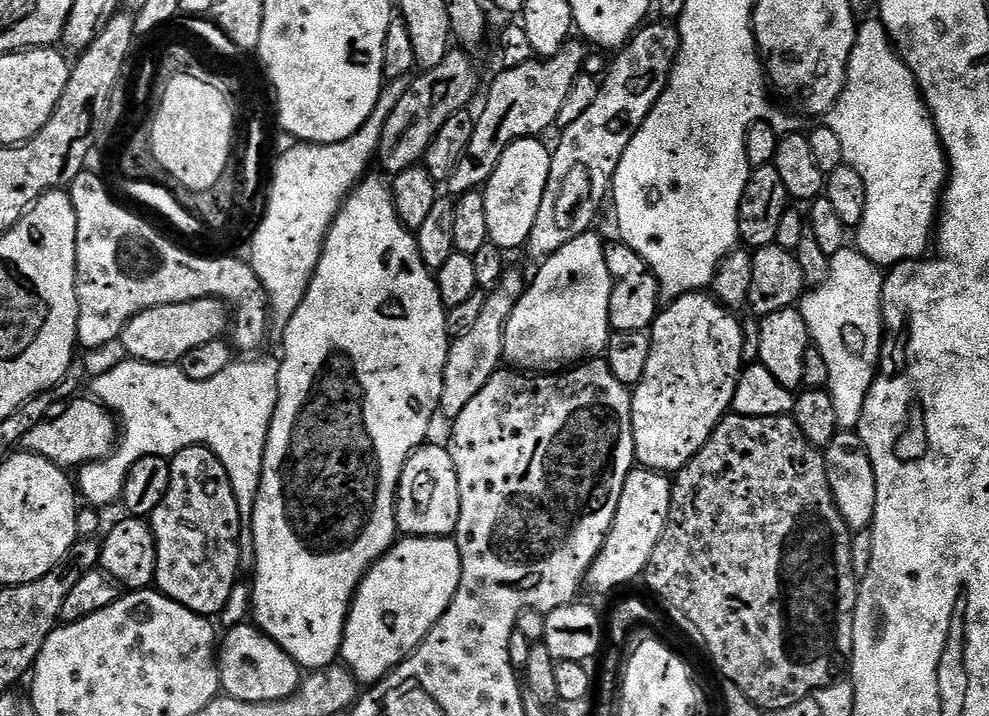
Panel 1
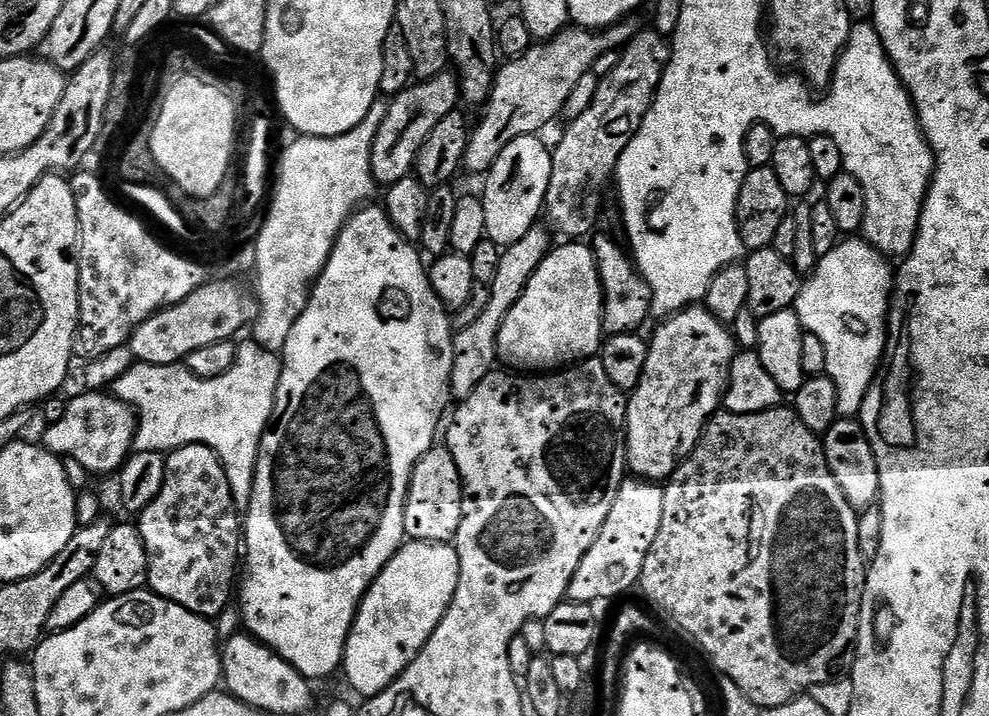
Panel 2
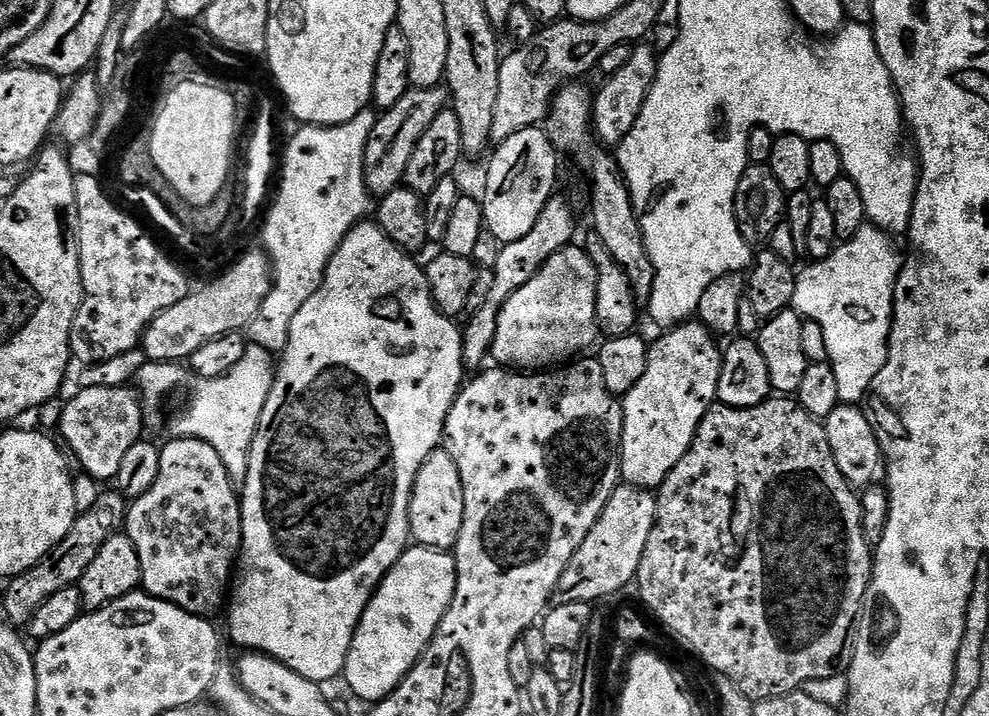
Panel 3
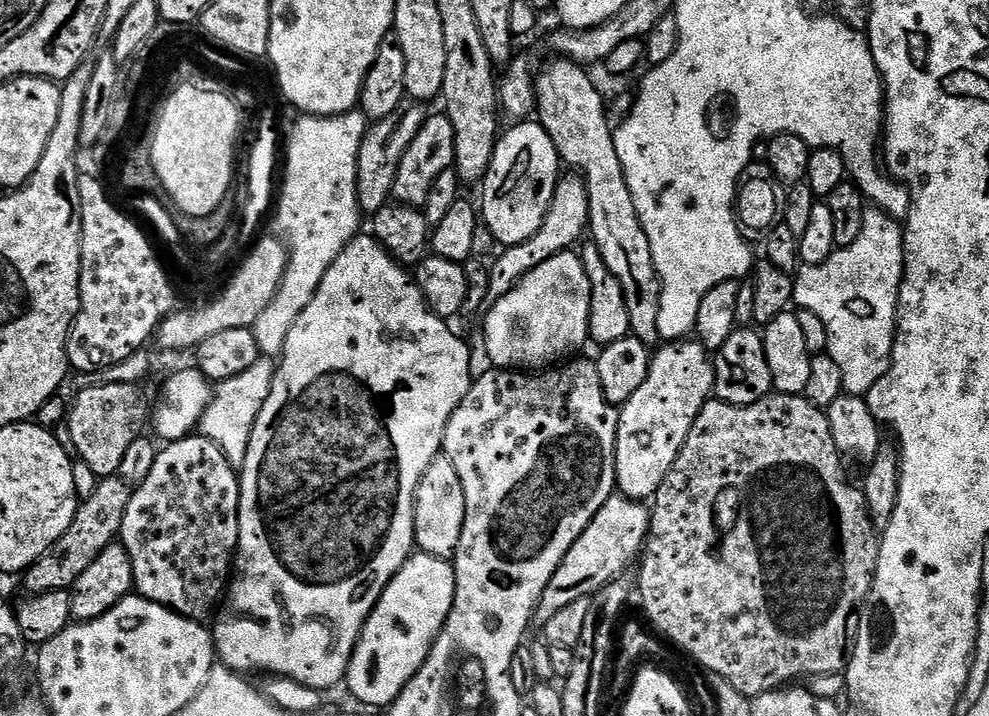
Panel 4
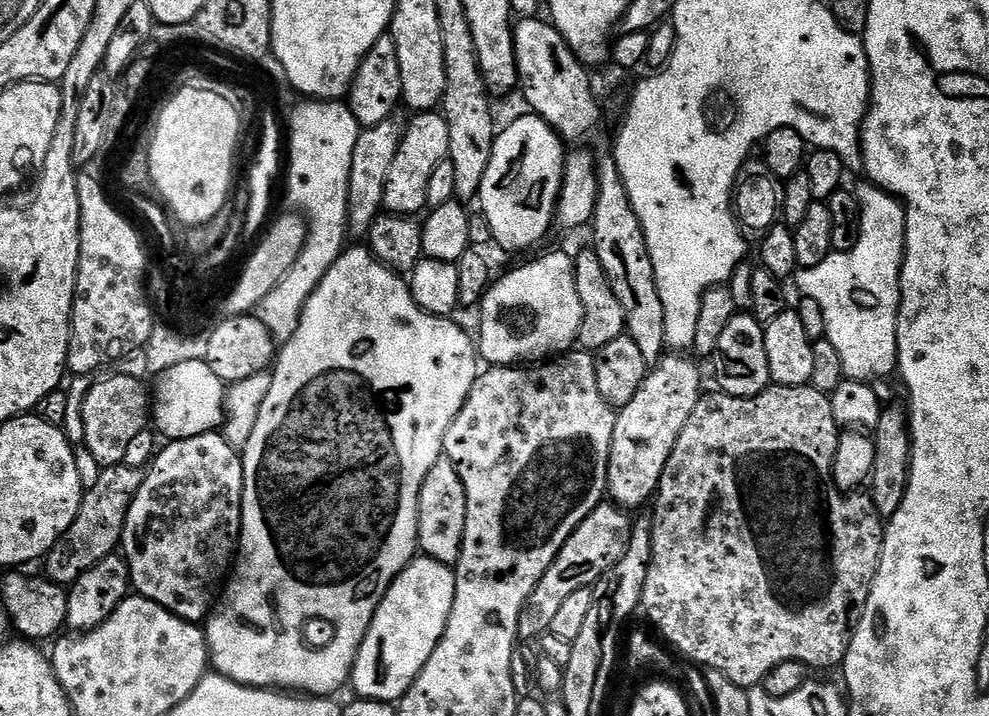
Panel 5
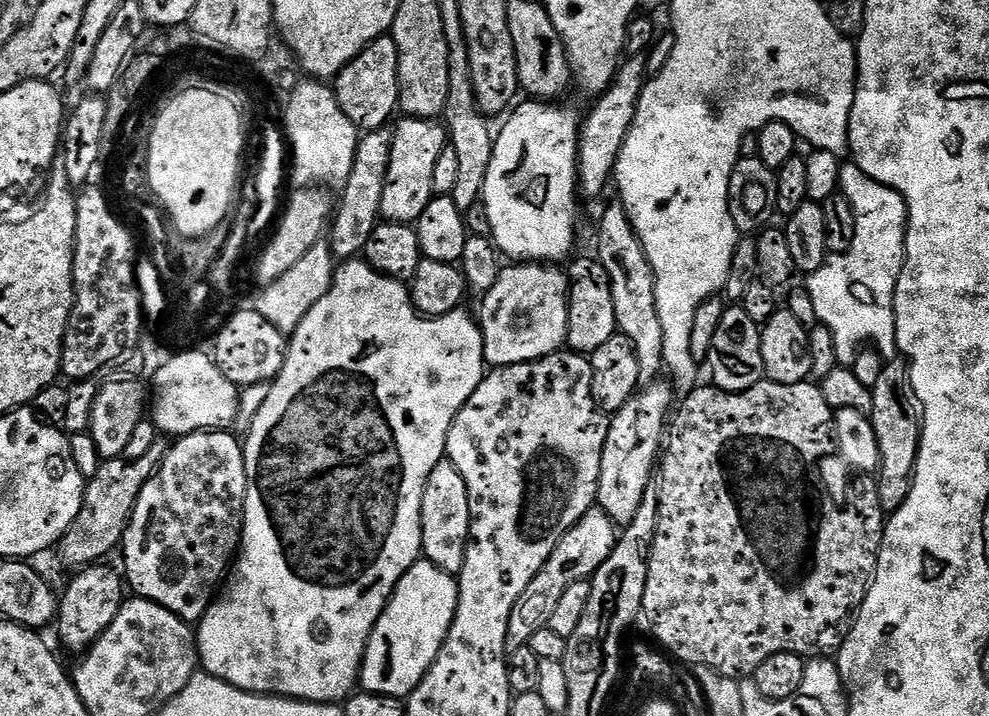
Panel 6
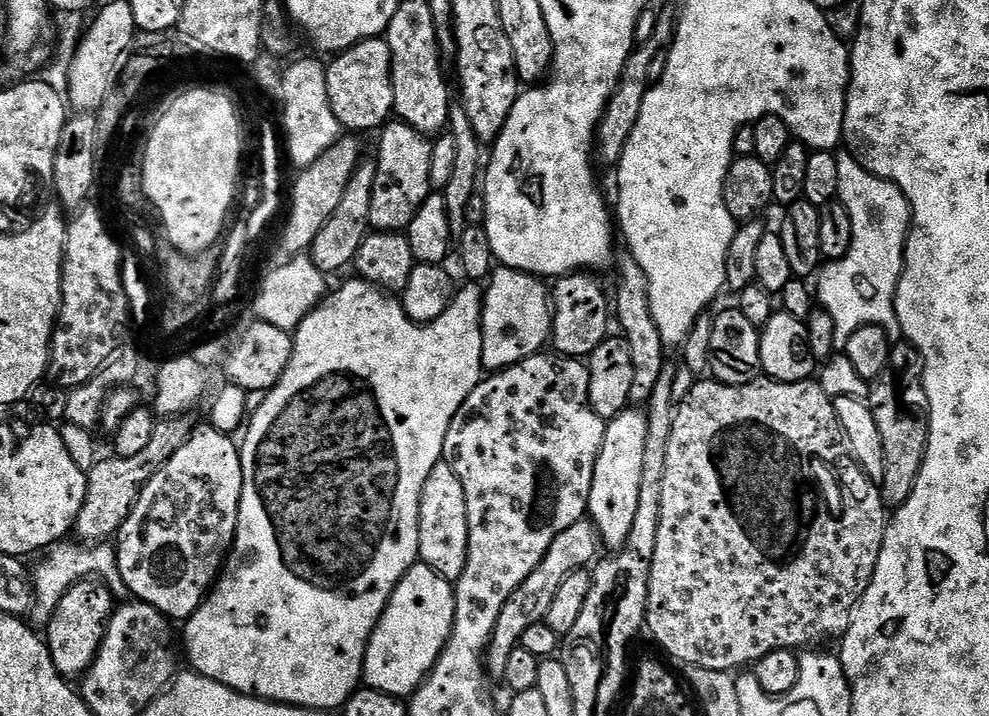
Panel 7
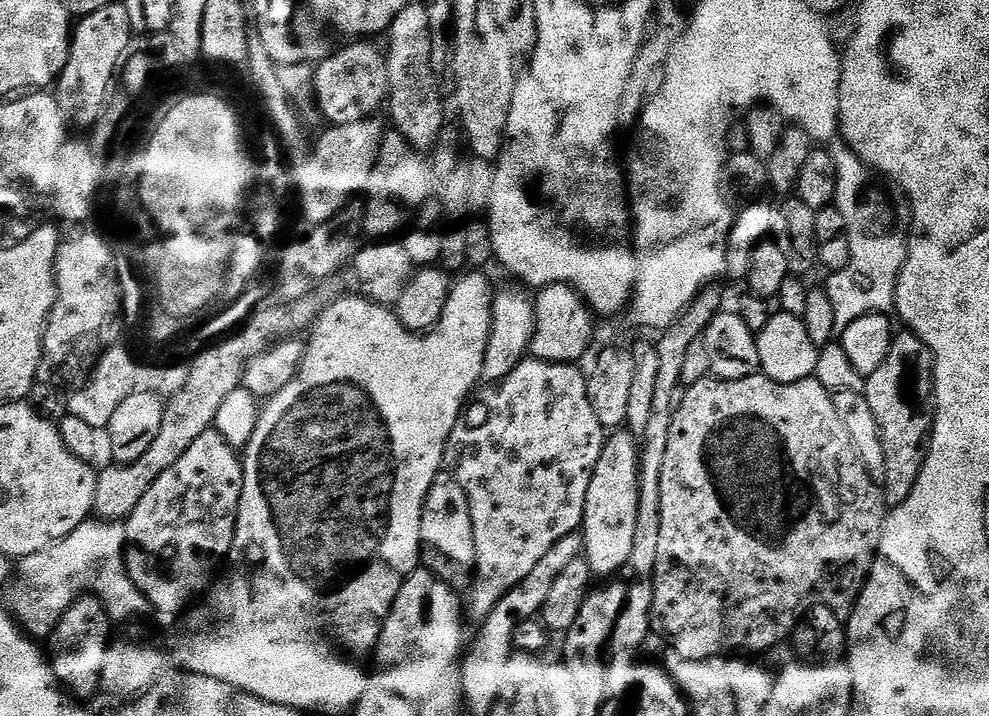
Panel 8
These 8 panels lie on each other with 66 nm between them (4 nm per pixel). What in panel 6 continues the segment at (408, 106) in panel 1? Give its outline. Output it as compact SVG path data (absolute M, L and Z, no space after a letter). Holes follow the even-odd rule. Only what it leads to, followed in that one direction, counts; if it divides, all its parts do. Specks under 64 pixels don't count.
M388 126L363 133L356 143L354 166L350 166L350 178L346 178L339 189L340 205L337 208L335 205L330 231L326 236L326 243L337 261L347 262L359 257L366 246L366 238L370 238L370 234L376 229L391 145L392 128Z

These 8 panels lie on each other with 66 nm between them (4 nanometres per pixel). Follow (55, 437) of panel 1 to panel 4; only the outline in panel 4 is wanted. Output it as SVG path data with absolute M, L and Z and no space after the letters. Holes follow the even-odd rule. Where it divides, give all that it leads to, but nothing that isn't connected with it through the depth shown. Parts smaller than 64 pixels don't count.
M105 382L97 386L84 388L75 393L76 401L71 401L66 416L68 432L72 435L71 447L76 447L75 455L84 460L97 478L115 476L122 466L122 457L130 442L145 435L150 420L150 404L144 401L135 383Z

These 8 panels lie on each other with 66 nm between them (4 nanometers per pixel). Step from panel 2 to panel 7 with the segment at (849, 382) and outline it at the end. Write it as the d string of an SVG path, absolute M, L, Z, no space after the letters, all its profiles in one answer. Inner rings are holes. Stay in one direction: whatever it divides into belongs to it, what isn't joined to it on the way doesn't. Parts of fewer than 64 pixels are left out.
M844 150L836 156L838 162L839 203L846 206L850 222L854 222L854 238L846 255L840 260L825 263L819 269L814 292L818 297L819 307L834 318L834 338L837 345L844 346L855 331L862 327L880 327L886 333L899 333L900 323L896 317L896 287L904 273L904 245L908 243L908 230L912 227L912 207L902 194L902 190L888 180L883 180L870 173L854 159L851 152Z

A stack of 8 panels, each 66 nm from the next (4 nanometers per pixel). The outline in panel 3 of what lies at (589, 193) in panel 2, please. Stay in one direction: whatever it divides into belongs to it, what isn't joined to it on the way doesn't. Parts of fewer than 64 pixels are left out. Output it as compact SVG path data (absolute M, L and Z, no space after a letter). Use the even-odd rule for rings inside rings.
M640 42L631 51L628 61L601 86L600 93L595 93L592 102L594 135L604 146L618 146L624 141L626 134L630 134L634 122L638 122L638 114L656 77L657 49L651 43Z

